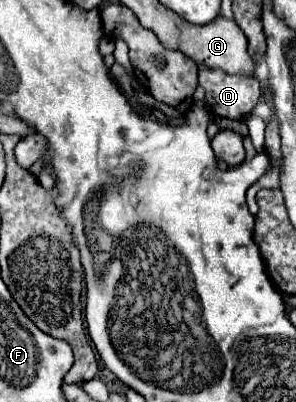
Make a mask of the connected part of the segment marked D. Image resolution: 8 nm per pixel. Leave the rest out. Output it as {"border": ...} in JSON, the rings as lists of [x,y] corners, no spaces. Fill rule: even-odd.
{"border":[[[201,69],[199,85],[205,89],[207,111],[229,119],[247,117],[261,95],[261,87],[255,77],[227,75],[219,69]]]}

